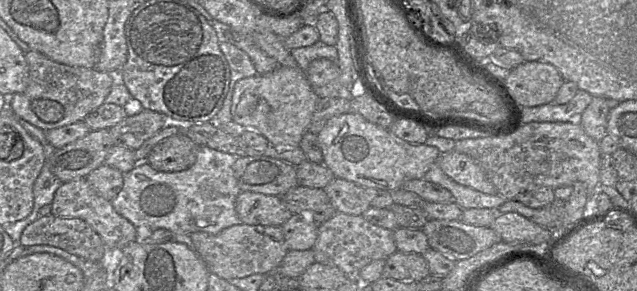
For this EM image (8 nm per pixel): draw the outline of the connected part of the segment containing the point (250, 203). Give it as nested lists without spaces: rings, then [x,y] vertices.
[[[241,192],[235,209],[241,222],[247,225],[281,227],[293,216],[281,197],[255,192]]]

